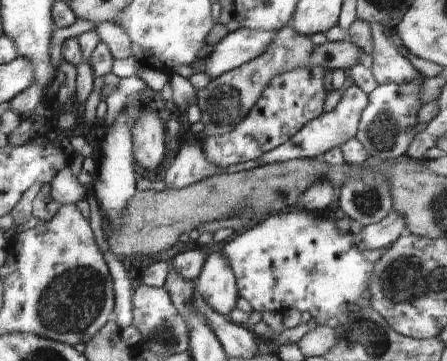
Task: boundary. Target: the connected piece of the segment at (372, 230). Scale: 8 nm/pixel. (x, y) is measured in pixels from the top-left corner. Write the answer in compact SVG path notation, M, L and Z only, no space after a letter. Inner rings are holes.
M392 210L383 221L365 225L362 230L363 249L376 250L388 248L405 230L405 218L397 210Z

